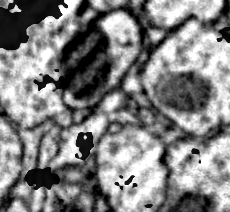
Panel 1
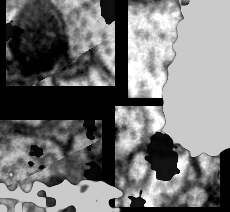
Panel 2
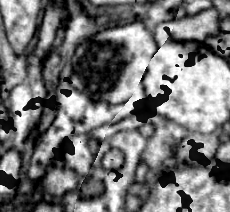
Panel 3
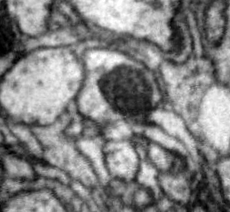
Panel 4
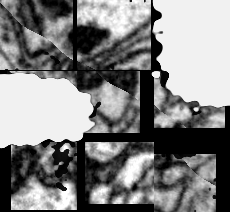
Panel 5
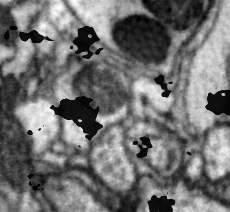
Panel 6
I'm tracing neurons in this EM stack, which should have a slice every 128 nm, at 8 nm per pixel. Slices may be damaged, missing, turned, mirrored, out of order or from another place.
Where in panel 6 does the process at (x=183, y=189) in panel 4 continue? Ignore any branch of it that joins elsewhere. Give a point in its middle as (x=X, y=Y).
(x=164, y=154)

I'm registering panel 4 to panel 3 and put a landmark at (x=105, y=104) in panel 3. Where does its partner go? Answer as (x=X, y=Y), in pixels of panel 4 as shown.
(x=131, y=124)

